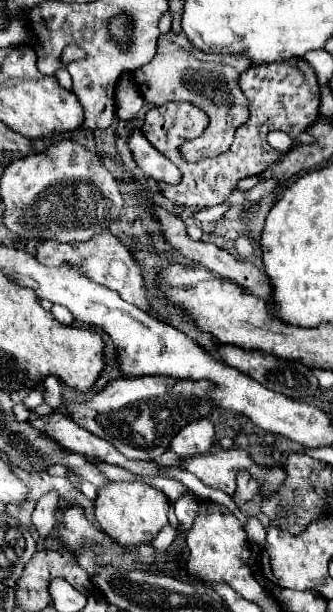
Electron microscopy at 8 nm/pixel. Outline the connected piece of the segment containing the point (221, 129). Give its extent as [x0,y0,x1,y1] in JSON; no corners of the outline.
[142,33,250,163]

